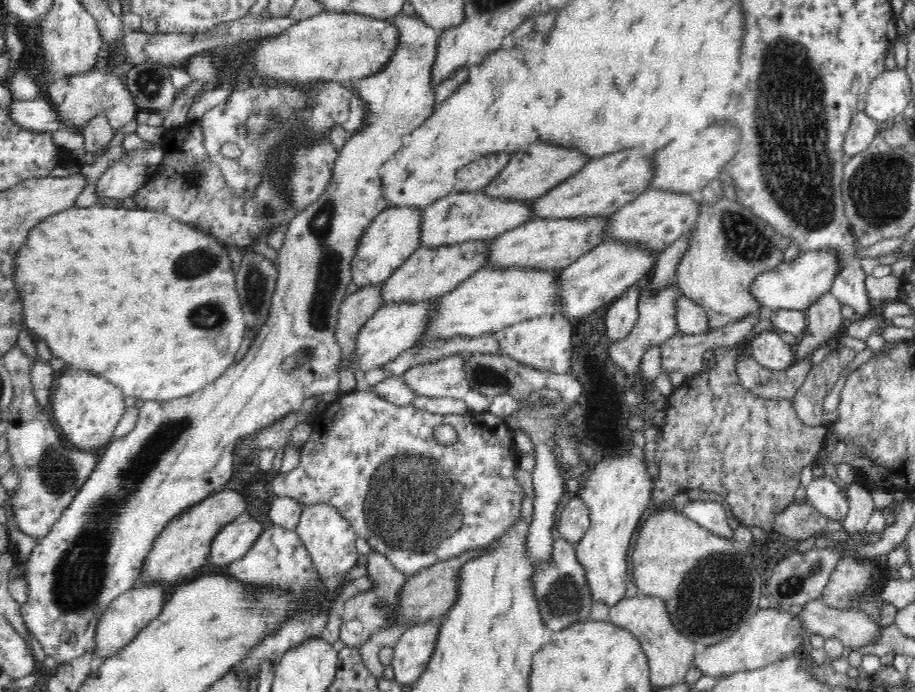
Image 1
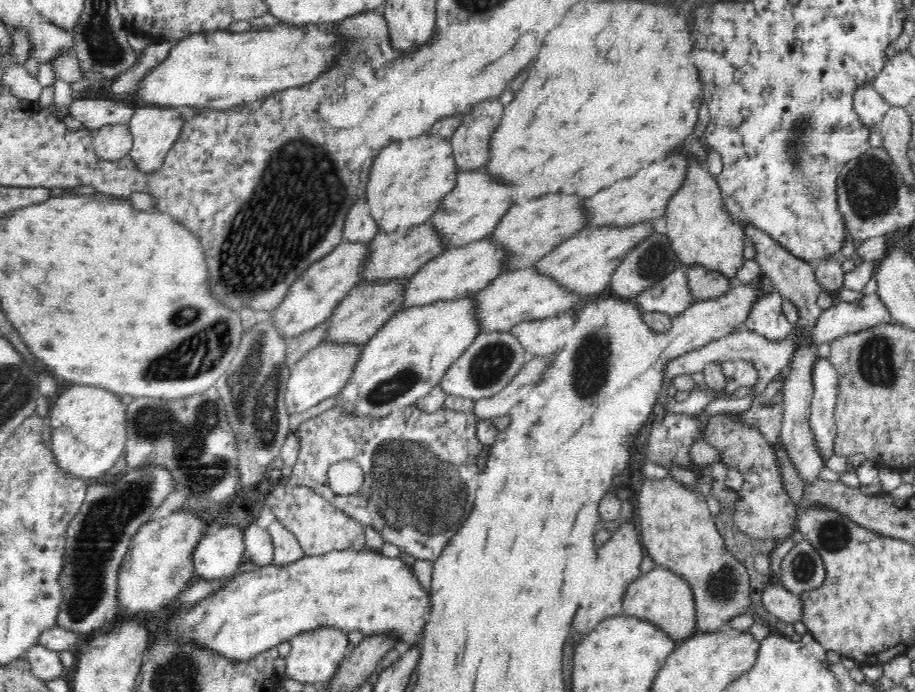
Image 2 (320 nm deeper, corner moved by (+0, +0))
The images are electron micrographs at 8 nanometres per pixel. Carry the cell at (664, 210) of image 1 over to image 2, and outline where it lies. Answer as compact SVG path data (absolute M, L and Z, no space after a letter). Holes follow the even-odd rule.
M644 219L631 225L585 227L546 254L534 268L543 274L551 275L551 278L568 287L570 291L578 291L580 294L598 294L610 284L611 274L614 274L628 253L636 245L652 238L654 234L658 232L654 229L652 219Z

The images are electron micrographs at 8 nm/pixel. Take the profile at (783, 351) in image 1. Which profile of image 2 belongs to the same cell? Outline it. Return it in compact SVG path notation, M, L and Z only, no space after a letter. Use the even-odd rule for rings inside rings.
M760 276L757 279L762 279L768 283L768 296L762 296L751 312L748 313L747 320L743 322L745 328L749 332L760 334L768 341L782 341L793 330L793 323L788 321L782 311L782 298L780 292L770 284L770 280Z

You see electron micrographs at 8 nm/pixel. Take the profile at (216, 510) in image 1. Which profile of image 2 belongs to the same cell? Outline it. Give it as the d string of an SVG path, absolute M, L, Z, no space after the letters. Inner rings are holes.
M182 510L142 525L132 537L127 555L119 566L120 608L137 614L157 612L171 604L194 576L193 552L205 530L206 524L198 515Z

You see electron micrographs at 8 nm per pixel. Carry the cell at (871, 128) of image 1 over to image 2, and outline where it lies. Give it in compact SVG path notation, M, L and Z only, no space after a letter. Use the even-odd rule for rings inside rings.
M873 83L862 84L854 93L854 112L870 130L875 130L883 120L886 111L891 107L880 93L876 92Z

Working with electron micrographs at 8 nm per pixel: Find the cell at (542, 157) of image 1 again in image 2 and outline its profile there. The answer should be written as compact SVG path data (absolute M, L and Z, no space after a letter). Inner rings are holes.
M459 171L456 187L444 196L439 208L427 222L434 223L438 227L438 231L446 241L446 250L464 246L466 243L487 238L493 234L493 230L506 214L506 210L512 206L510 194L512 194L510 186L498 184L496 180L492 180L482 172L470 174L470 172Z

